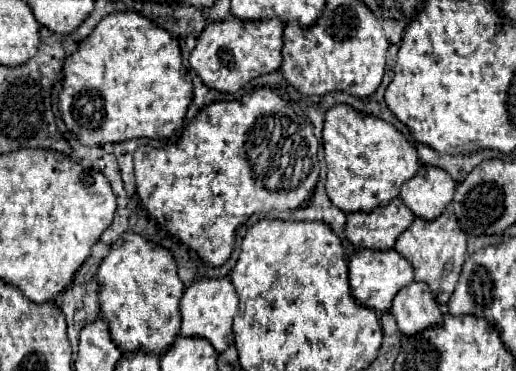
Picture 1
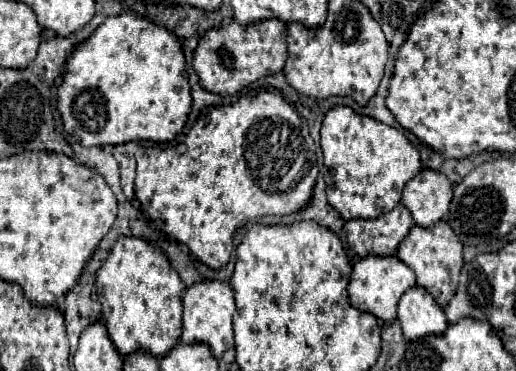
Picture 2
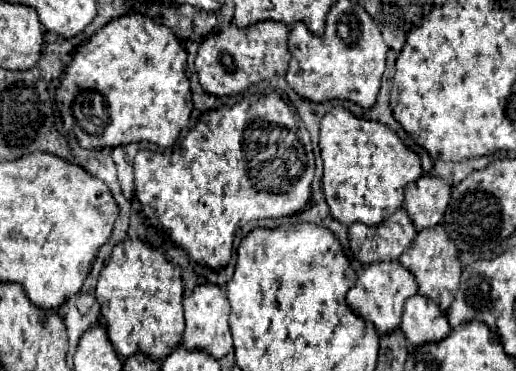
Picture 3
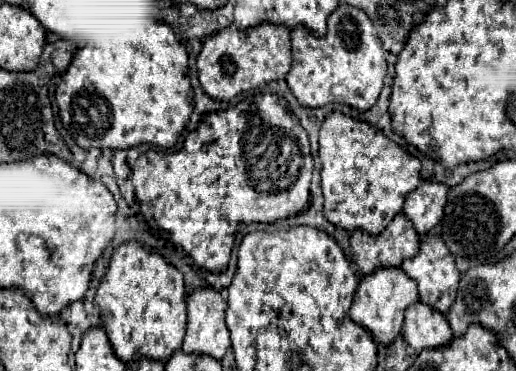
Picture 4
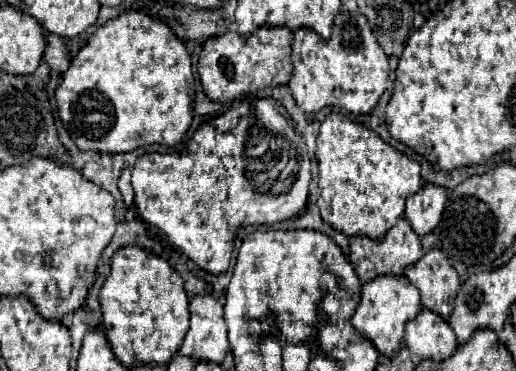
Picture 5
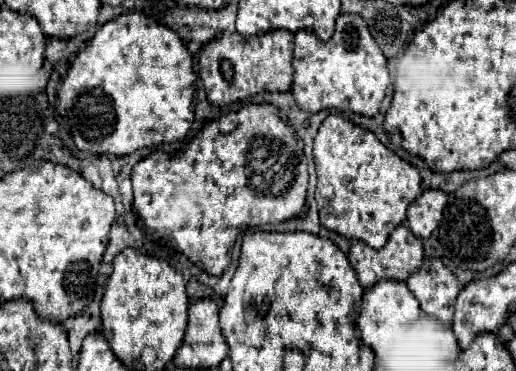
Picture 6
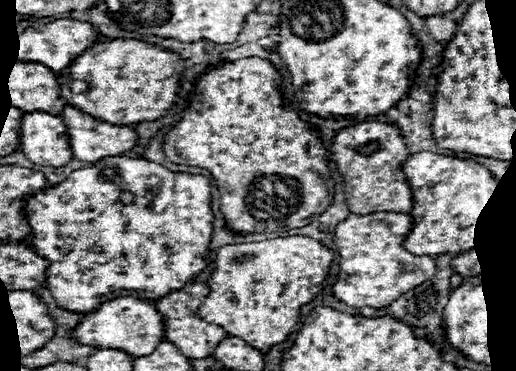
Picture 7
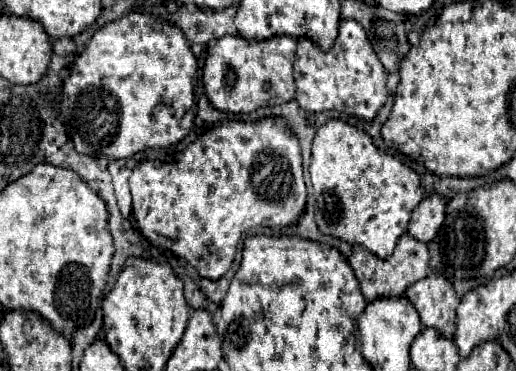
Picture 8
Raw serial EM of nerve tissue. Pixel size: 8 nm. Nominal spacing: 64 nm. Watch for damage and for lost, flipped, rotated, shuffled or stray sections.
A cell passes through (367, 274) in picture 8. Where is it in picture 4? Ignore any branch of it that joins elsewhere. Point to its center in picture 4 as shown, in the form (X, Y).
(399, 239)

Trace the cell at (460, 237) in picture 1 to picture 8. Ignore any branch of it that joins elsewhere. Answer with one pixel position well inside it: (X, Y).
(435, 297)

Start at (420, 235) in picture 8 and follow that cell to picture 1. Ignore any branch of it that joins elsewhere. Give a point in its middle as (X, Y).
(428, 195)

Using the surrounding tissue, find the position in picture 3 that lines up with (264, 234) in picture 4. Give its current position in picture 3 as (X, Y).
(264, 234)

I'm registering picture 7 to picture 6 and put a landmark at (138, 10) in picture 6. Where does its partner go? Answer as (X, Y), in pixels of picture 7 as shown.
(425, 54)

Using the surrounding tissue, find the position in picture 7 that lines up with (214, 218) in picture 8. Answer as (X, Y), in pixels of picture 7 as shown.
(223, 144)

